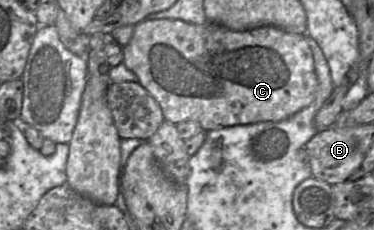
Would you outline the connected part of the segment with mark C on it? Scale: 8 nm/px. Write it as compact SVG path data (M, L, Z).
M145 19L134 26L130 42L123 47L122 63L137 76L138 83L141 84L159 104L165 121L172 124L178 124L184 121L195 121L200 124L203 131L217 130L236 125L286 120L307 107L314 100L318 86L314 59L306 39L306 34L287 33L273 26L260 26L246 31L233 31L223 25L210 21L205 24L191 24L175 19Z

